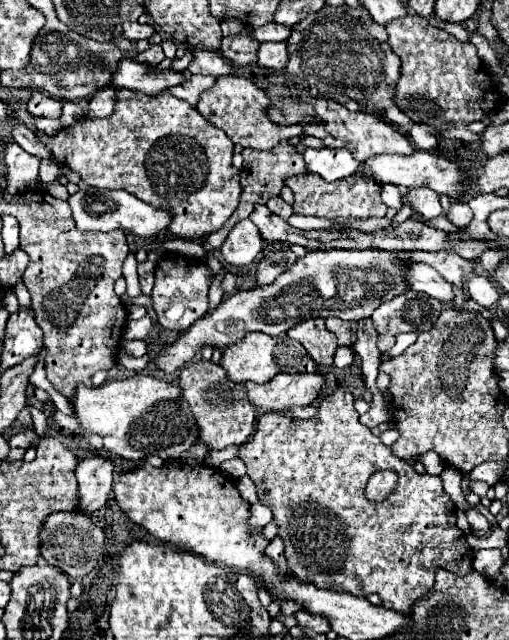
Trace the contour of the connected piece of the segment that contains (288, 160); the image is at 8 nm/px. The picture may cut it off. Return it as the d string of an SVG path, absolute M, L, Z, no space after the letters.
M283 140L281 144L277 144L277 148L273 150L267 150L267 152L259 152L259 150L251 150L251 148L245 148L243 152L243 168L241 168L241 186L243 186L243 194L241 194L241 202L237 206L237 210L233 212L233 216L223 224L221 230L213 232L207 237L206 242L209 242L211 248L220 249L221 244L225 242L229 230L245 220L249 214L251 214L251 208L257 206L257 204L267 204L269 198L273 196L279 196L281 188L285 186L283 180L289 178L289 176L297 176L297 174L305 174L305 160L303 160L303 154L299 154L299 150L289 142L289 140Z

